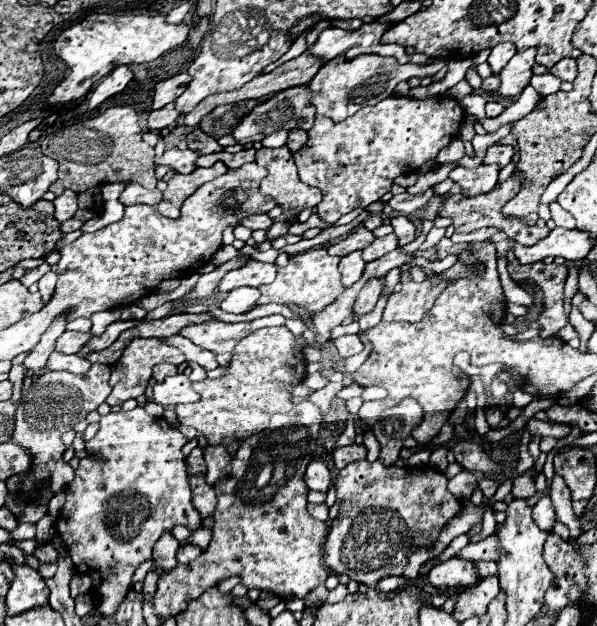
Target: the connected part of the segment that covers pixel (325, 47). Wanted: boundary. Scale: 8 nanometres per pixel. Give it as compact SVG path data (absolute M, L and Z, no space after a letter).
M379 21L365 23L357 31L343 31L343 29L325 29L313 45L307 45L311 55L323 59L323 63L343 55L345 59L353 59L363 53L379 53L379 55L393 55L399 63L407 63L409 55L405 47L399 45L383 45L381 35L385 33L385 25Z

